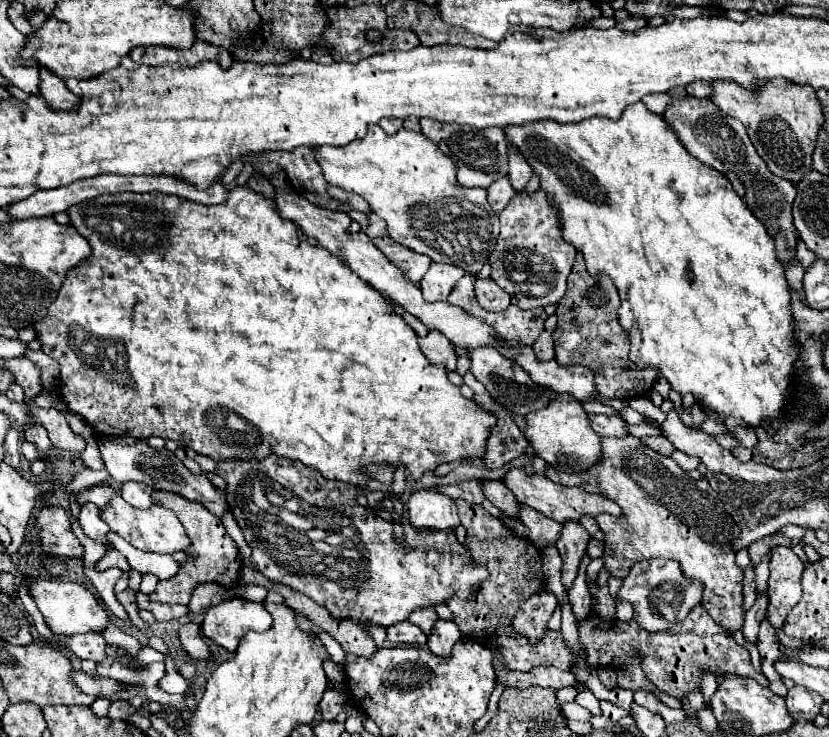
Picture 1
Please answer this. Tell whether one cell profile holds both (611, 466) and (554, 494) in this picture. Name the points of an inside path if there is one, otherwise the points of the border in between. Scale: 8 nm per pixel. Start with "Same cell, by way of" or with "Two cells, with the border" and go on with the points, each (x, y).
Two cells, with the border (547, 476), (554, 483), (559, 483), (563, 486), (582, 487), (584, 491), (603, 495), (606, 499), (615, 501), (620, 506)

